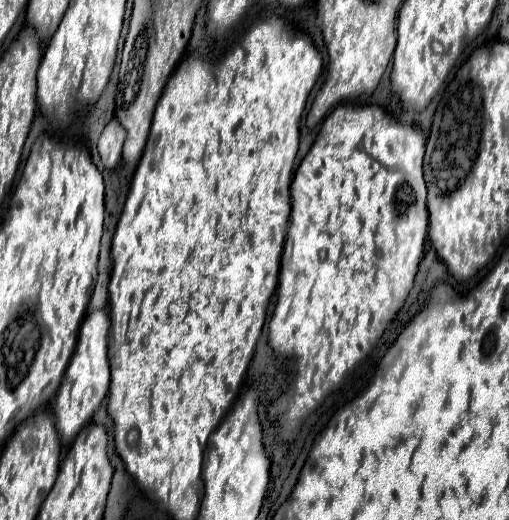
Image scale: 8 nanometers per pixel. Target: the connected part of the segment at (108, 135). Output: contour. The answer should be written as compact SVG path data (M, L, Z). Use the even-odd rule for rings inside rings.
M112 119L104 127L104 131L98 139L98 153L100 153L100 159L106 169L114 169L118 165L118 161L122 157L124 141L126 141L124 127L120 127L120 123L116 119Z

